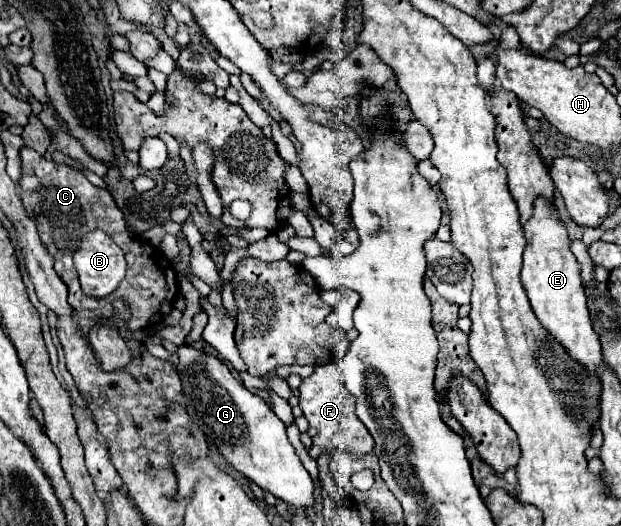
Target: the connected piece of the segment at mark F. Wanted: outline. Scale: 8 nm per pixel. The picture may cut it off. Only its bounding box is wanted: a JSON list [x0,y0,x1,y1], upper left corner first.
[300,362,374,460]

